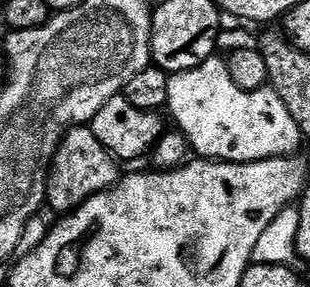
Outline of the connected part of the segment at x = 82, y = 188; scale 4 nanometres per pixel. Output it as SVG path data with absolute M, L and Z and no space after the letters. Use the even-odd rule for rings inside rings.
M75 127L66 132L53 161L50 162L50 173L46 176L46 205L54 208L58 215L74 212L92 195L102 193L113 187L120 180L119 162L96 139L89 128Z

